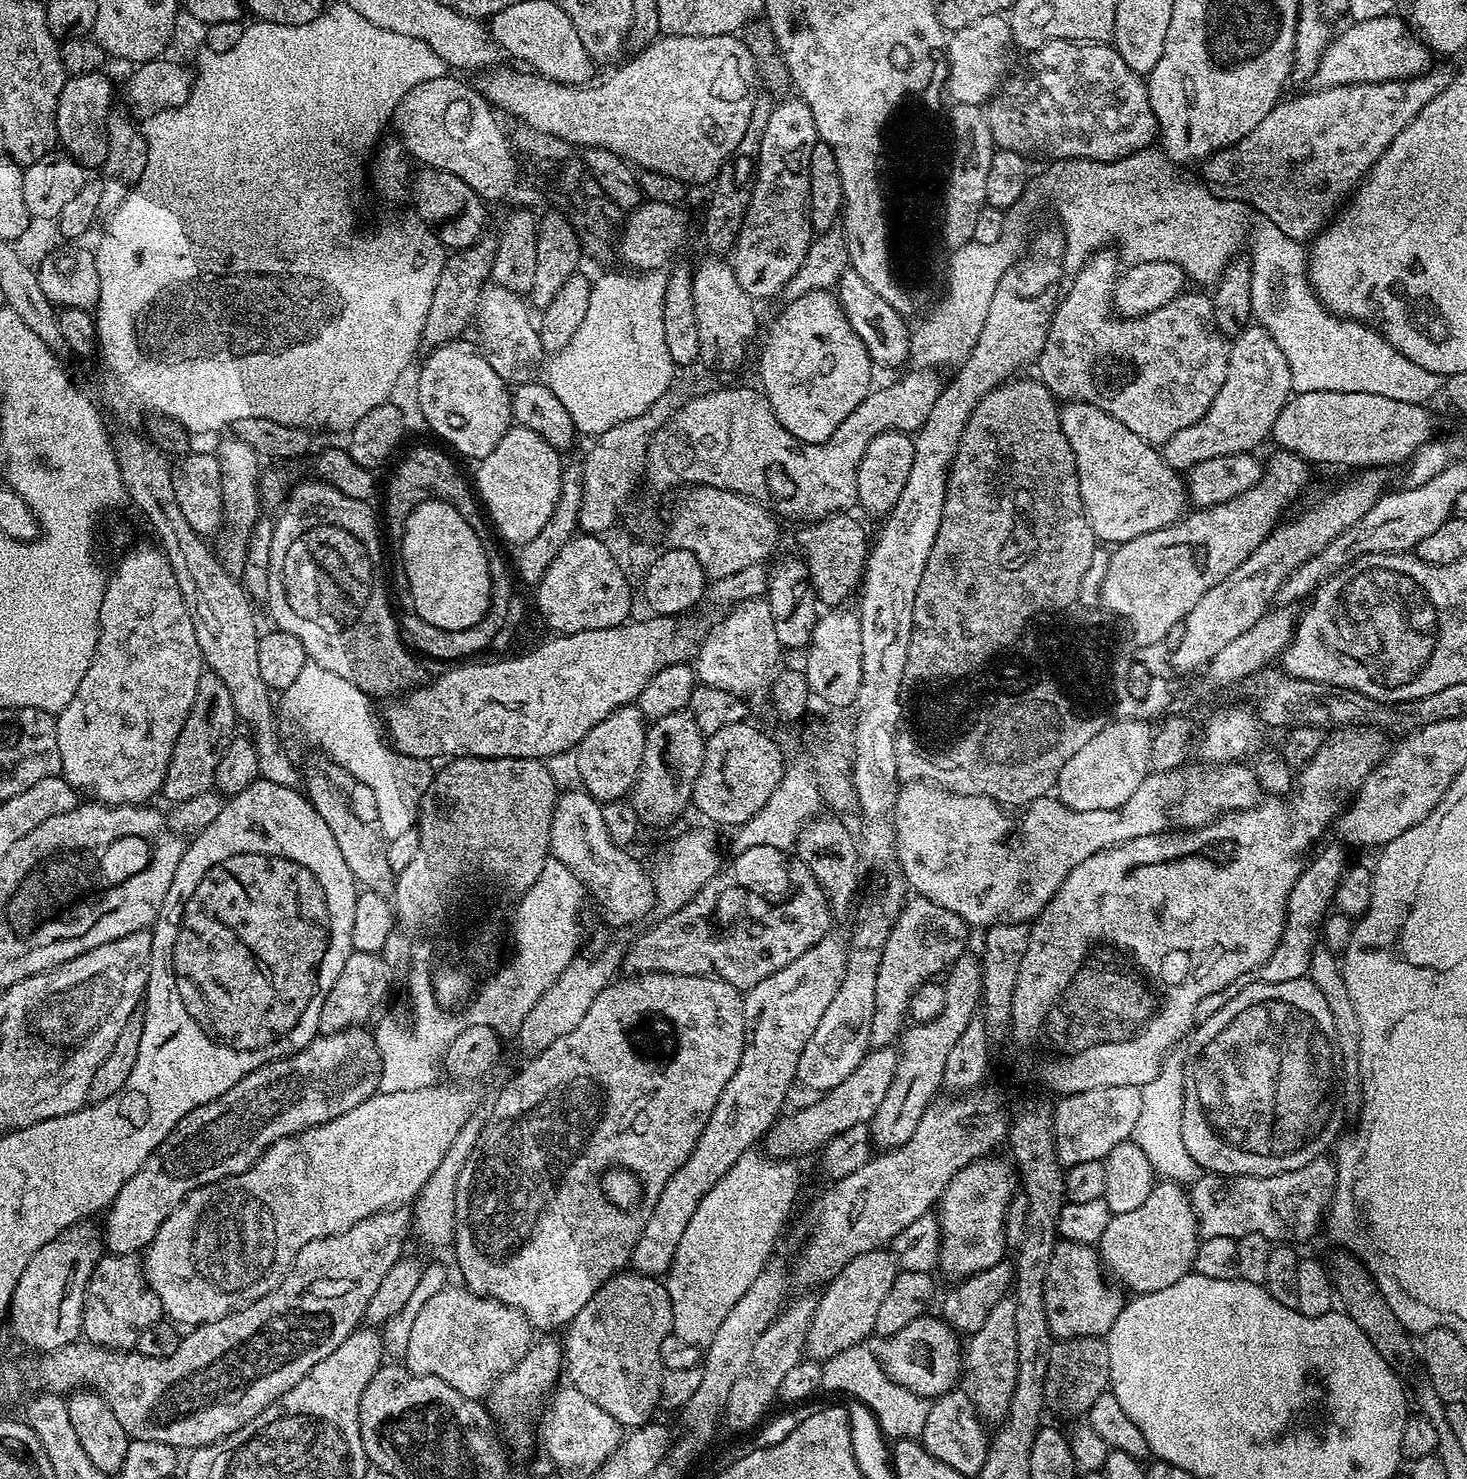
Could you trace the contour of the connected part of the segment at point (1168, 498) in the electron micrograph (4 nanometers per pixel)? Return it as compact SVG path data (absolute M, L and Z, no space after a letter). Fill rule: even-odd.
M1073 400L1060 408L1060 428L1066 434L1070 450L1076 459L1082 506L1097 541L1104 543L1105 540L1108 546L1125 544L1181 519L1180 507L1186 504L1181 473L1171 468L1164 461L1163 455L1144 437L1134 434L1134 430L1126 430L1126 426L1118 422L1118 418L1106 414L1097 404L1088 404L1085 400Z

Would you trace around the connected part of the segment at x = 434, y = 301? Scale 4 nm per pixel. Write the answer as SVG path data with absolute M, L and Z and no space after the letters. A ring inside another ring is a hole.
M480 238L468 248L453 251L445 259L438 274L438 286L434 286L434 298L430 298L430 314L426 314L422 340L429 349L439 348L441 344L449 344L465 335L464 327L473 323L476 310L480 307L480 293L486 287L495 253L495 243L491 239Z

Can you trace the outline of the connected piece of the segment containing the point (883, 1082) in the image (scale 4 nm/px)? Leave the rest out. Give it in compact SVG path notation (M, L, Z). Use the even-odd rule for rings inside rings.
M887 1051L877 1052L880 1052L877 1056L875 1054L865 1056L862 1063L854 1070L854 1074L850 1074L850 1078L846 1078L846 1082L817 1095L813 1104L808 1104L805 1108L790 1113L789 1116L781 1115L763 1139L762 1147L765 1148L763 1151L777 1161L788 1162L796 1158L792 1156L808 1156L812 1151L815 1153L840 1132L850 1130L859 1124L867 1125L871 1121L874 1108L871 1103L869 1105L860 1104L860 1100L867 1098L868 1088L872 1092L884 1093L892 1081L894 1067L893 1057L891 1055L888 1057L884 1053Z

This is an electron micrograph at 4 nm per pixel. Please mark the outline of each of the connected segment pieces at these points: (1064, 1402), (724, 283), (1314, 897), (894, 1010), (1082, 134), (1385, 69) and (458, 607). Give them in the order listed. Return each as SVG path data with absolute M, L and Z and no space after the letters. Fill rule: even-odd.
M1081 1336L1078 1339L1055 1341L1050 1350L1044 1379L1045 1405L1056 1412L1087 1413L1089 1406L1107 1391L1109 1378L1109 1348L1101 1337Z
M708 258L699 269L695 269L692 285L694 286L694 314L698 314L698 342L700 360L706 367L717 364L722 371L736 368L748 352L748 343L756 336L756 312L752 309L753 297L738 286L731 263L720 258Z
M1339 843L1336 844L1322 849L1320 853L1317 851L1309 859L1298 882L1294 882L1294 890L1290 890L1288 899L1288 917L1284 920L1284 936L1271 958L1258 969L1259 979L1263 983L1277 984L1308 976L1312 952L1318 947L1316 939L1321 939L1322 925L1336 899L1336 887L1344 877L1346 861L1344 861L1343 850L1345 849Z
M913 895L903 905L889 930L877 968L872 1019L873 1045L888 1046L884 1044L890 1043L892 1039L893 1043L901 1035L909 1015L908 1002L913 992L921 984L939 977L960 956L965 955L964 943L968 940L968 932L969 925L965 924L961 916L930 902L924 896Z
M1050 38L1025 56L1018 70L1007 75L985 109L995 147L1022 153L1046 150L1053 159L1116 161L1147 149L1151 145L1148 143L1157 139L1148 85L1139 73L1130 70L1130 66L1122 61L1113 45Z
M1399 15L1370 18L1349 23L1349 28L1340 37L1333 39L1324 49L1311 82L1317 89L1333 88L1339 84L1377 84L1387 80L1408 80L1429 71L1430 49L1423 40L1414 35L1407 23L1399 20Z
M425 500L404 519L404 531L398 537L400 556L404 559L402 574L408 579L408 595L414 598L411 611L418 613L442 630L464 630L474 626L488 612L492 600L492 583L488 569L488 554L482 538L474 534L467 515L444 500Z

